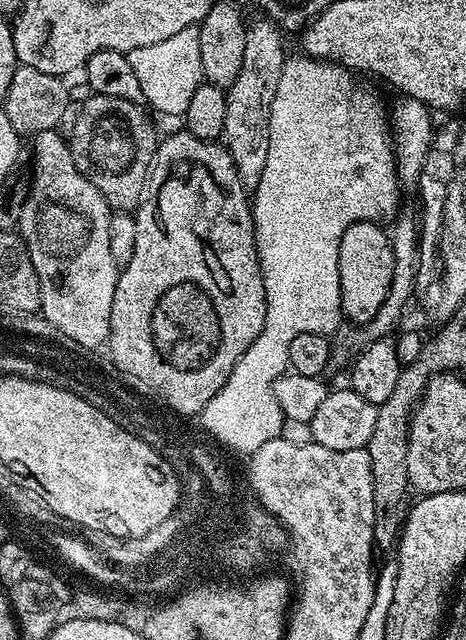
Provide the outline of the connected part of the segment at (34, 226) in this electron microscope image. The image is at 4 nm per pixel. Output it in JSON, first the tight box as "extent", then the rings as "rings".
{"extent":[18,130,118,347],"rings":[[[47,130],[35,135],[31,139],[32,154],[36,157],[36,163],[32,166],[30,173],[30,185],[28,187],[28,198],[24,201],[22,216],[18,233],[23,238],[30,260],[38,272],[40,281],[40,309],[49,327],[56,329],[58,333],[65,334],[69,343],[77,347],[103,347],[108,341],[110,332],[110,312],[114,304],[114,288],[118,277],[118,268],[110,256],[110,220],[113,211],[78,172],[74,164],[72,148],[67,137],[64,138],[56,130]]]}

